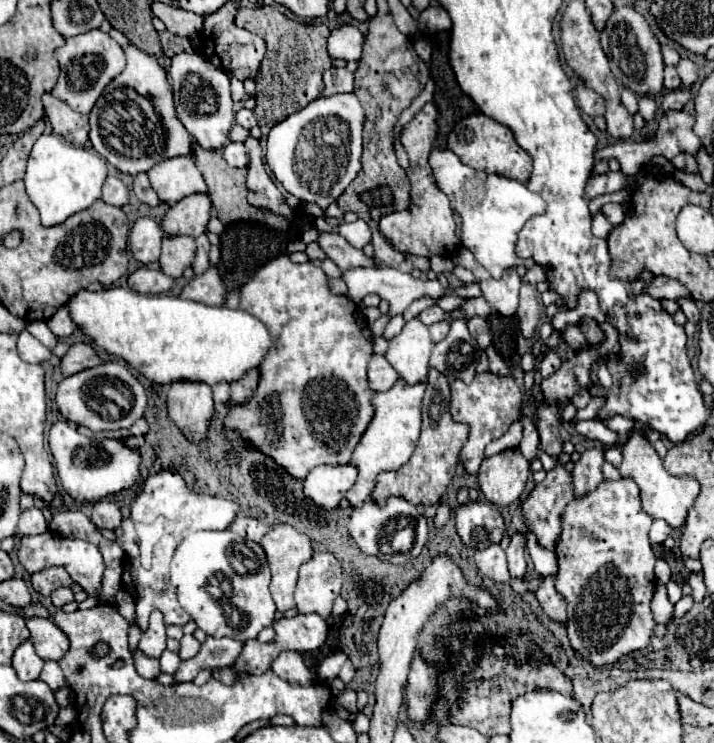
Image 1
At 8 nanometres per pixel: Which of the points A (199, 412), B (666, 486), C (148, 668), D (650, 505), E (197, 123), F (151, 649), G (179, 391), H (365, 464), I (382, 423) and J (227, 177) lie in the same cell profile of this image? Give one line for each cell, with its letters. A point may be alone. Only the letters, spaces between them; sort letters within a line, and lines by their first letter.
A G
B D
C
E
F
H I
J

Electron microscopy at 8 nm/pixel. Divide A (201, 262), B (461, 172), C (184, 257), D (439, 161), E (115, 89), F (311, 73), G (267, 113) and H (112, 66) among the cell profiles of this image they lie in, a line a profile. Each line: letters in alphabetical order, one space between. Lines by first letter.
A
B D
C
E
F G
H

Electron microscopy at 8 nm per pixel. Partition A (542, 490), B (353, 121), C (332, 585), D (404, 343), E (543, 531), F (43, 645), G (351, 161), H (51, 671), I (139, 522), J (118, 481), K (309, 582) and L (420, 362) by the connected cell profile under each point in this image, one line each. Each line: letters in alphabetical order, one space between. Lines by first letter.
A E
B G
C K
D L
F
H
I
J

